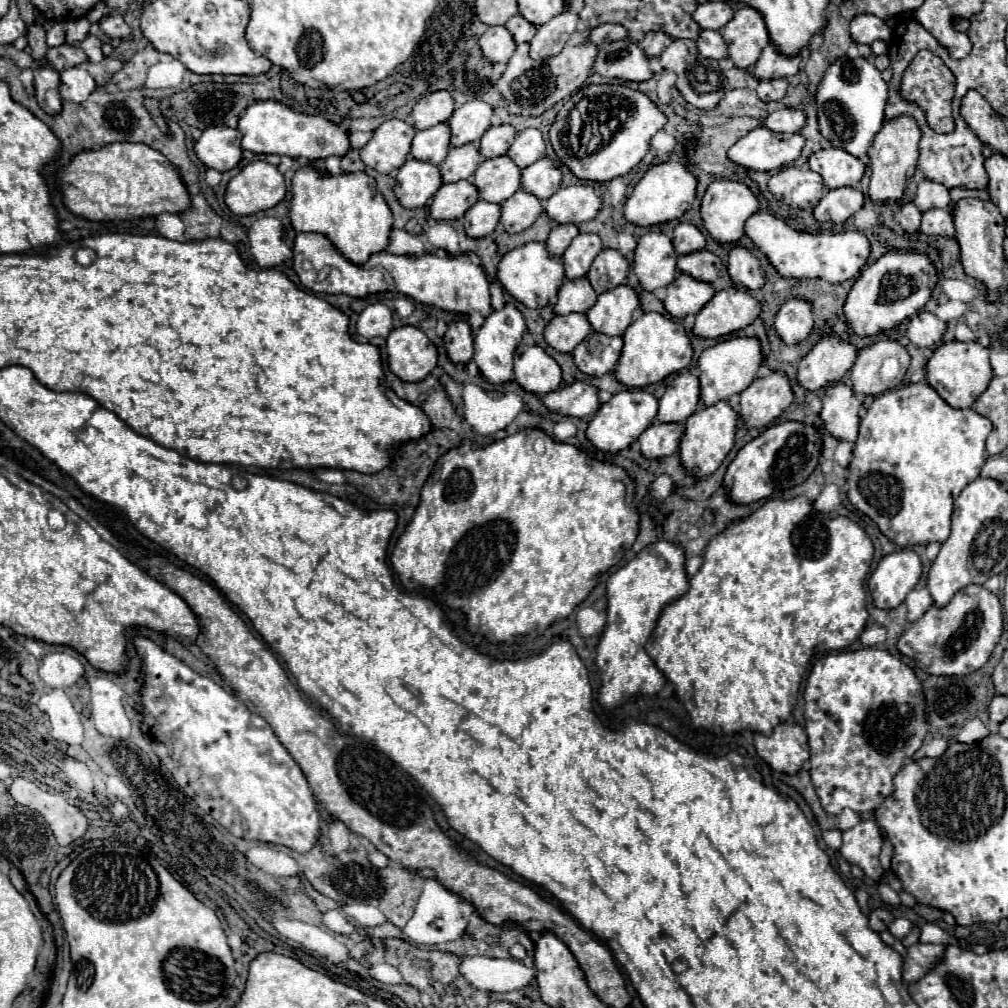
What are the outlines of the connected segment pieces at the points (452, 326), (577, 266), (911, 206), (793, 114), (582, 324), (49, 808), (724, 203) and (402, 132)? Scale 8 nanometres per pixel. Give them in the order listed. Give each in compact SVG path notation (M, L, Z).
M464 318L450 322L444 334L444 344L454 364L466 364L472 358L474 350L474 336L470 324Z
M578 234L564 252L566 278L586 276L594 258L604 250L598 234Z
M906 202L902 204L902 212L900 212L900 226L906 232L916 232L920 228L920 210L916 208L914 202Z
M784 108L774 114L768 114L762 124L774 132L798 132L806 126L806 112L802 108Z
M574 312L568 316L554 316L554 320L546 324L544 338L558 352L572 352L590 332L592 326L586 314Z
M16 778L10 786L10 794L18 804L32 808L50 824L60 846L70 846L88 830L84 814L76 806L68 804L60 792L42 790L26 778Z
M714 180L708 188L706 188L706 194L702 198L702 208L700 208L700 214L702 214L702 220L704 220L704 226L706 230L710 232L710 236L722 244L728 244L728 242L736 242L744 236L744 224L746 220L758 212L760 204L754 196L754 192L744 184L744 182L736 182L736 180Z
M390 118L374 130L372 140L360 150L360 158L374 170L392 174L410 156L416 128L408 120Z

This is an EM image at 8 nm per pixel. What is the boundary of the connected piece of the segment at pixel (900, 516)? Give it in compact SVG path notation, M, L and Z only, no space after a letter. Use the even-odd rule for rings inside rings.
M902 384L874 398L866 416L860 420L860 434L848 466L848 500L870 516L880 532L894 544L906 548L914 544L944 542L950 536L950 516L960 490L978 478L986 462L986 438L992 422L974 408L952 408L928 384Z

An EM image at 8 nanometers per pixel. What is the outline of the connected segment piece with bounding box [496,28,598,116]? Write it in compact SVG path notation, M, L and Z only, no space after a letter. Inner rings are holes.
M590 28L576 30L558 56L544 58L544 60L530 58L528 42L518 44L514 56L508 62L506 72L502 74L502 78L496 84L498 90L502 92L502 96L508 100L510 112L522 114L522 116L538 116L538 114L546 112L548 108L552 108L556 102L568 98L578 88L582 88L584 80L590 76L594 62L598 58L598 48L590 40L590 32L592 32Z

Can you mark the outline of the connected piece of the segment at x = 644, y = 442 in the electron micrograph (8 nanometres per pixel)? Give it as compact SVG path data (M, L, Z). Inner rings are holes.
M658 422L640 434L638 444L646 458L664 458L678 450L686 426L678 422Z

